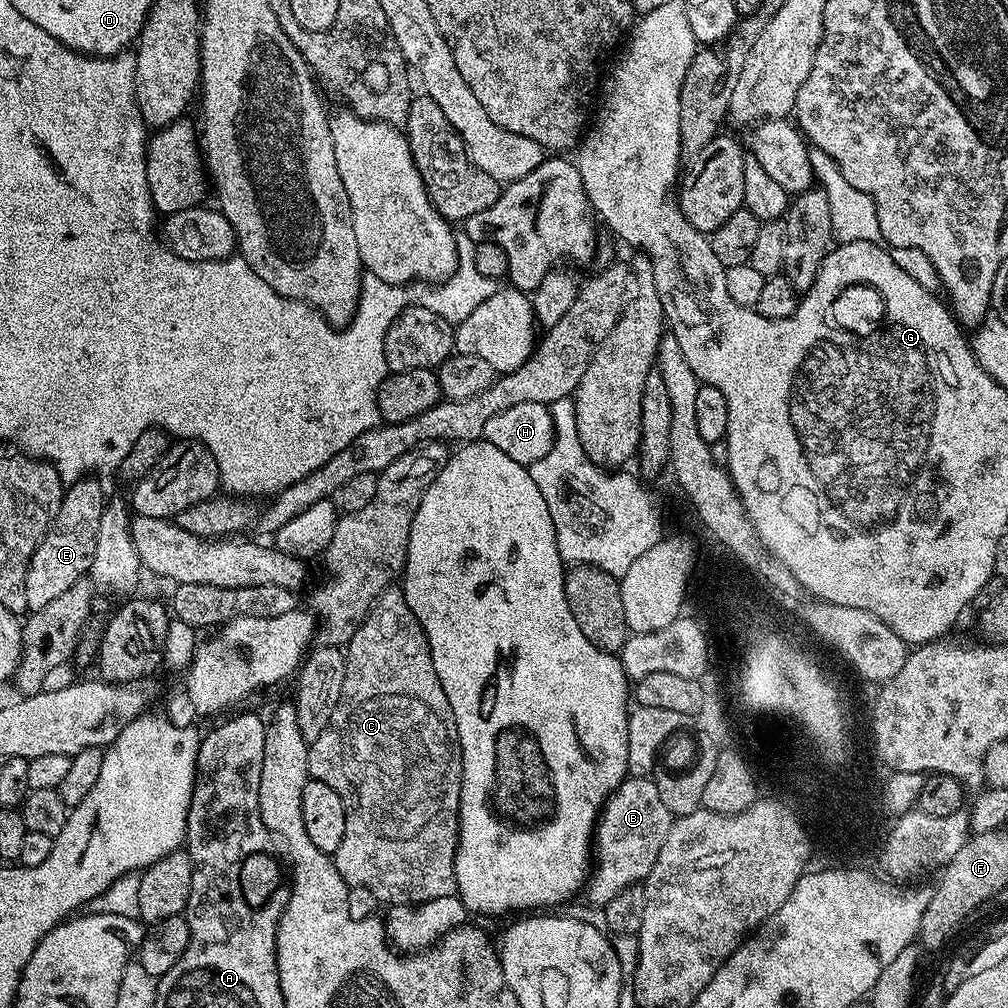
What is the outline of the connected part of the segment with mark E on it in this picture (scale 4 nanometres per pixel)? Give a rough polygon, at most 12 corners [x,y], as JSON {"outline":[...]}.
{"outline":[[67,485],[28,563],[32,612],[92,571],[104,488]]}

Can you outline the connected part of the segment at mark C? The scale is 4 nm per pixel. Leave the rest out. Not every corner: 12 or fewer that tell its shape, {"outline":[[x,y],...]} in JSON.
{"outline":[[380,595],[308,775],[384,906],[456,892],[462,750],[424,628]]}

